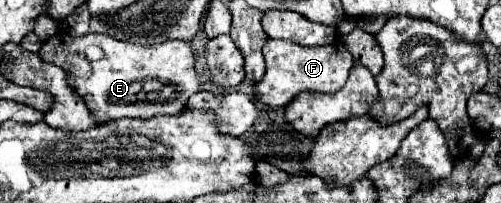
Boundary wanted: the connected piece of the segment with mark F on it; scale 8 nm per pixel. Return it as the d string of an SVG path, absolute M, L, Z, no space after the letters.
M267 39L263 45L263 57L267 71L261 81L255 83L255 97L269 107L285 107L301 91L335 93L345 85L347 75L355 65L353 55L341 41L325 47L303 47L289 41Z

